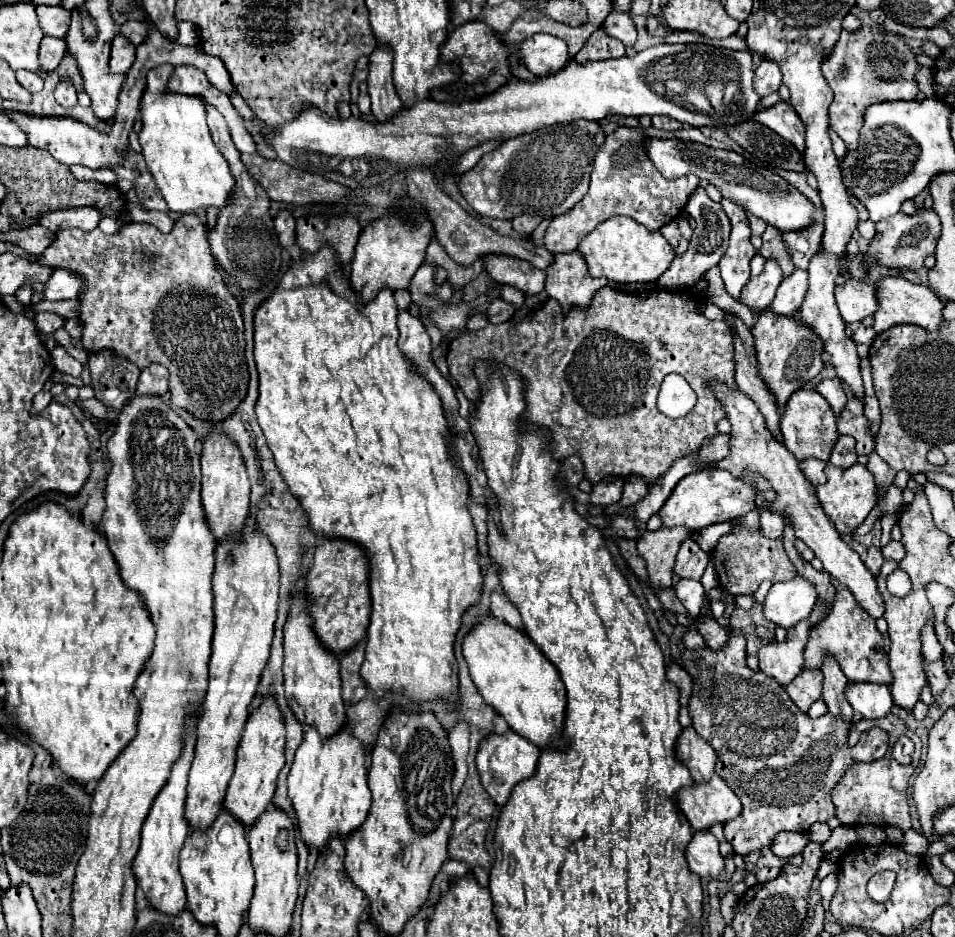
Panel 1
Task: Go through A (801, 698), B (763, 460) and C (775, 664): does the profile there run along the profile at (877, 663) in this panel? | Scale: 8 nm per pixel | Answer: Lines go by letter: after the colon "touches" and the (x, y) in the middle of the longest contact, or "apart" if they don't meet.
A: touches (812, 668)
B: touches (858, 603)
C: touches (805, 647)

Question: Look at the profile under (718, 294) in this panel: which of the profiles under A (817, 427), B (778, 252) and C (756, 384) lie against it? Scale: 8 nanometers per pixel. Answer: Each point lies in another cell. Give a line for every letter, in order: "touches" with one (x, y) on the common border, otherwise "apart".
A: apart
B: apart
C: touches (737, 317)

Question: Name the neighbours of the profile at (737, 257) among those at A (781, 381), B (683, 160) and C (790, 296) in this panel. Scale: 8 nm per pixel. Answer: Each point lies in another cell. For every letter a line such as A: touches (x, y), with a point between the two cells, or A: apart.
A: apart
B: touches (735, 203)
C: apart

